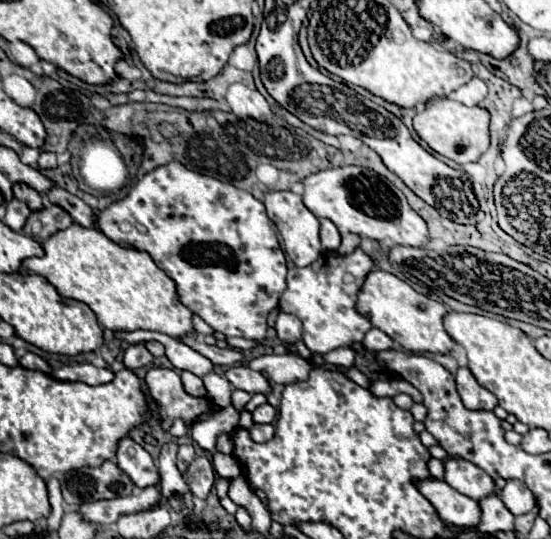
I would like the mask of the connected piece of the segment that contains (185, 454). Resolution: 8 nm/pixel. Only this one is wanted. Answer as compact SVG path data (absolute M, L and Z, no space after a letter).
M181 445L179 453L177 453L177 467L181 473L185 473L185 469L189 467L189 463L195 459L195 449L193 445Z

